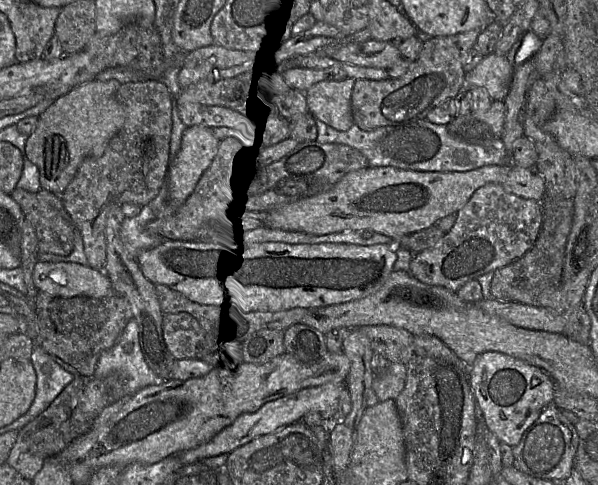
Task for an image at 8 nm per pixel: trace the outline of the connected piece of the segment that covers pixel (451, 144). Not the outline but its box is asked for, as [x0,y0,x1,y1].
[316,119,509,172]

